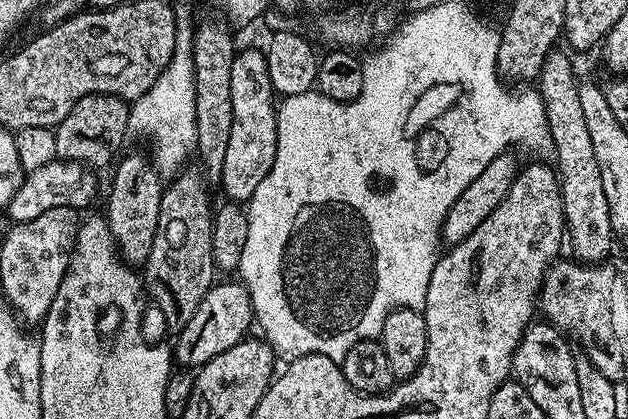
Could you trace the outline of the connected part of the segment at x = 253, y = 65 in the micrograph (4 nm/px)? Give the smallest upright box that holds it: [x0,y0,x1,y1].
[221,48,276,203]

